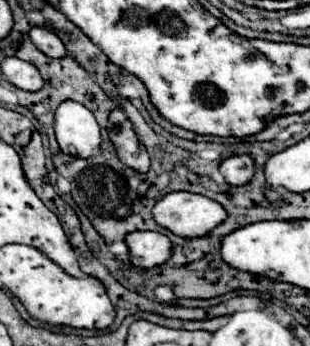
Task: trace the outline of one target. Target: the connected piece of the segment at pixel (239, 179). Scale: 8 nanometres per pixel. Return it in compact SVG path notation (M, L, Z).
M232 155L220 163L220 173L230 185L246 185L254 175L254 161L250 155Z

